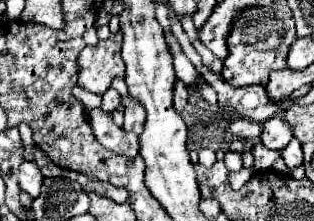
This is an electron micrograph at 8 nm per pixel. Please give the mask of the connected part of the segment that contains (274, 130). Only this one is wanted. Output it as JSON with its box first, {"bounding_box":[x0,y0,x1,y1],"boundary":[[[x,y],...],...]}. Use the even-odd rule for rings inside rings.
{"bounding_box":[261,117,293,149],"boundary":[[[271,117],[263,123],[263,131],[261,131],[261,143],[267,149],[283,149],[289,141],[291,141],[293,133],[289,129],[289,123],[283,121],[281,117]]]}

